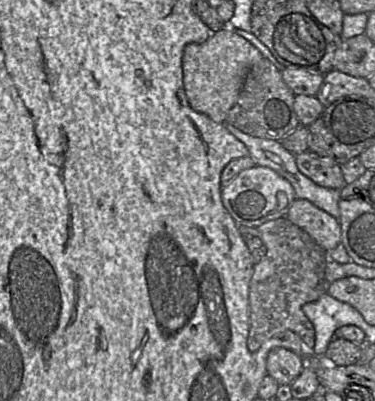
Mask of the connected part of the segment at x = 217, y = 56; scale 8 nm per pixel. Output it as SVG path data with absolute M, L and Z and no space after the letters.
M226 26L201 43L188 43L182 57L183 84L191 108L218 123L227 123L229 110L236 103L250 68L263 59L248 40Z

